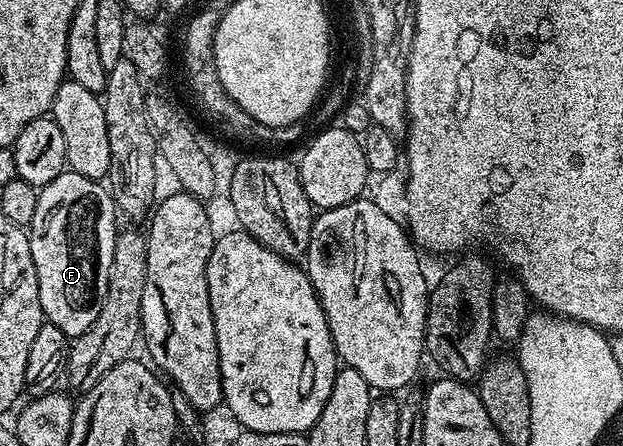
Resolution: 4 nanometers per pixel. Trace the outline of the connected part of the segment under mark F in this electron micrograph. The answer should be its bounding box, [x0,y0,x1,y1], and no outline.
[28,172,116,336]

